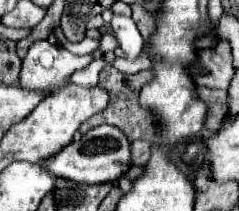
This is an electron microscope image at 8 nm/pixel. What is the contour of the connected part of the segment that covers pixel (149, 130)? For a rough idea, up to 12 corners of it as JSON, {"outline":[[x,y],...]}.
{"outline":[[112,66],[98,84],[110,104],[80,126],[120,128],[130,142],[158,140],[154,118],[138,104],[150,72],[128,76]]}

